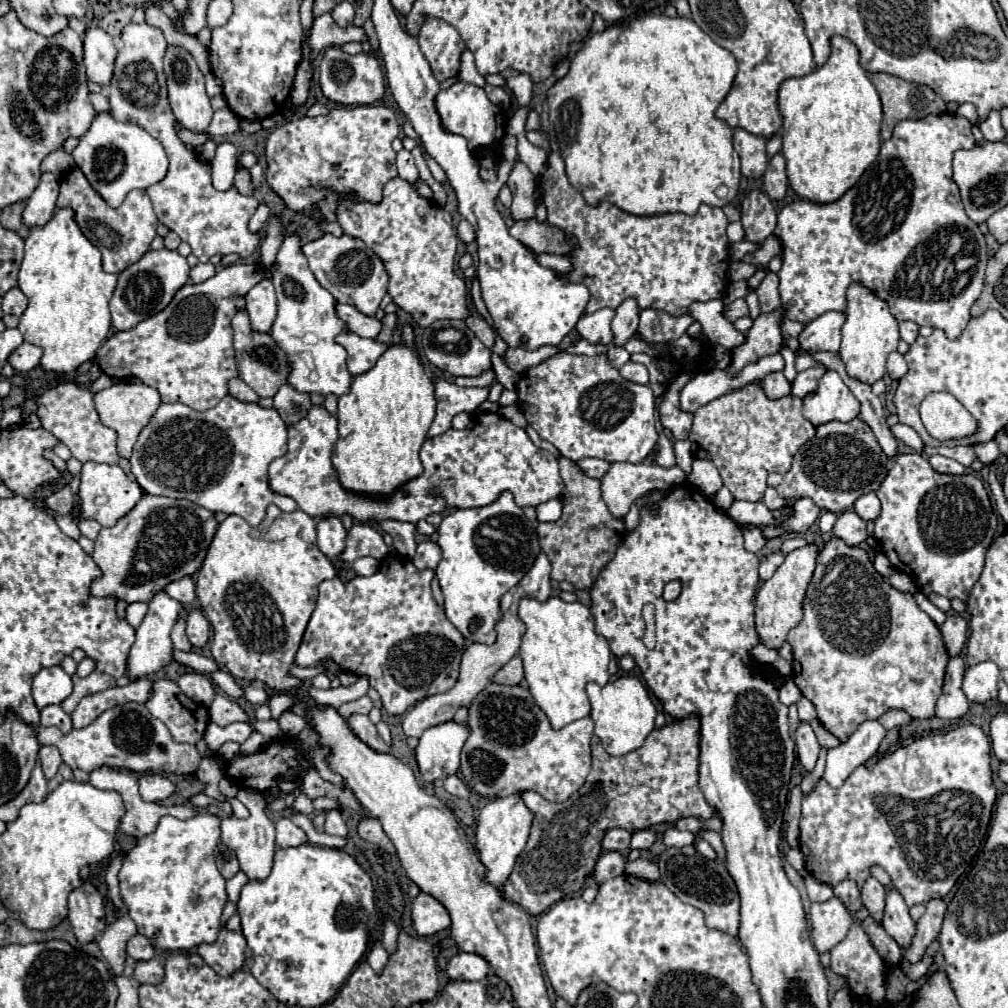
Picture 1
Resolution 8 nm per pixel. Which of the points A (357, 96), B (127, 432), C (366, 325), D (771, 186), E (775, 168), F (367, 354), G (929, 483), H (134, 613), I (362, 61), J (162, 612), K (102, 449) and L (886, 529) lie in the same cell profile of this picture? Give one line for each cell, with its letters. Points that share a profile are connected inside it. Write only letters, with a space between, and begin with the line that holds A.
A I
B
C
D E
F
G L
H
J
K

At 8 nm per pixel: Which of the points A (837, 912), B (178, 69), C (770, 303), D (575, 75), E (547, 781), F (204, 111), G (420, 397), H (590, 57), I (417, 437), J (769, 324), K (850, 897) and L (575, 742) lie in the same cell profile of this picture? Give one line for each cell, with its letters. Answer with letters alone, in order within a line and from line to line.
A
B F
C
D H
E L
G I
J
K

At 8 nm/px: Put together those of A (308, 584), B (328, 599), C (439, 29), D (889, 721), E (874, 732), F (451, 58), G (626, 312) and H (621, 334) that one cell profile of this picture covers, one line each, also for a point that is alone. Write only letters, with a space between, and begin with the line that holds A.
A
B
C F
D
E
G H

